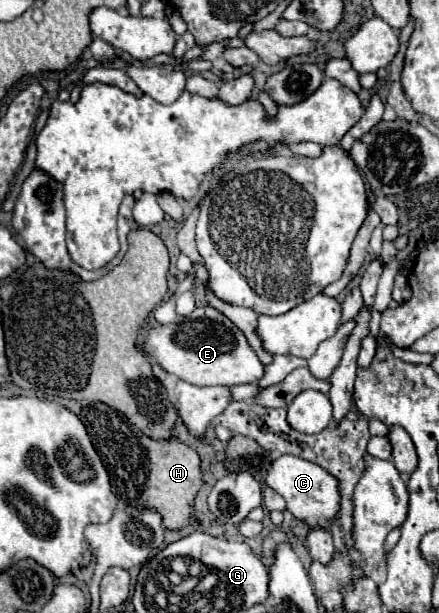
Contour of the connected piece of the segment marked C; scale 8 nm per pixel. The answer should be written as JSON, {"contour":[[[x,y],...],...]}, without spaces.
{"contour":[[[296,455],[278,457],[268,471],[266,485],[280,493],[286,499],[288,511],[308,527],[328,529],[332,525],[332,519],[336,519],[336,515],[340,513],[340,481],[334,475],[328,475],[324,467],[308,463],[306,459],[300,459]]]}

